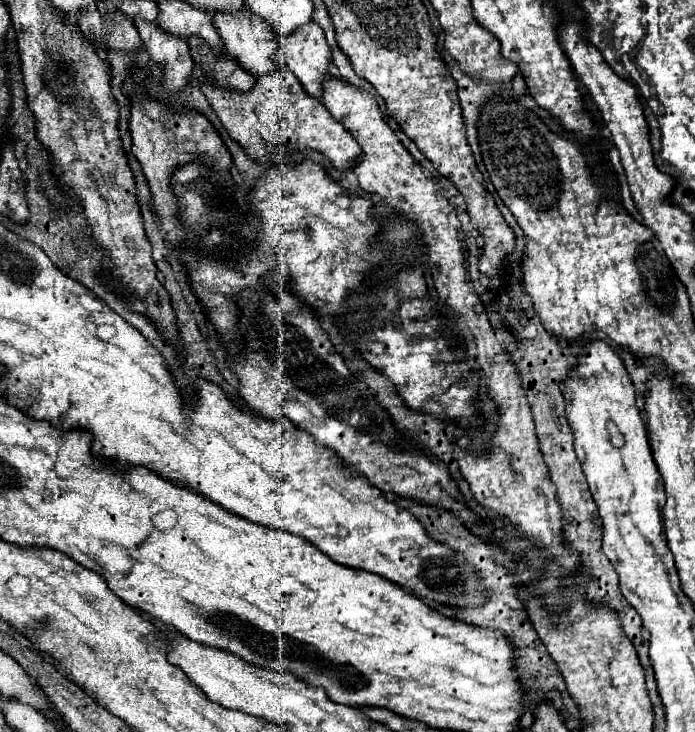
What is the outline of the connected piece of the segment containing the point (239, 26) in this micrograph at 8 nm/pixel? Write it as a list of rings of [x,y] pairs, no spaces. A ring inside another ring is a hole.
[[[242,6],[238,12],[216,12],[212,16],[212,20],[214,20],[214,26],[218,28],[218,32],[224,40],[226,52],[234,60],[238,60],[244,70],[252,72],[254,76],[262,76],[262,74],[268,74],[268,72],[276,70],[272,58],[276,56],[278,42],[276,42],[274,30],[260,16],[256,16],[246,6]]]

